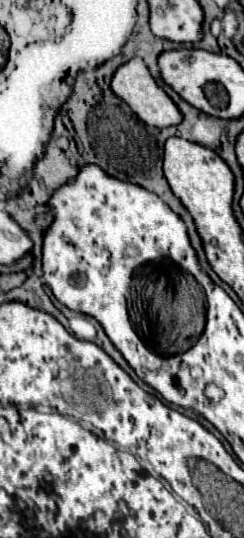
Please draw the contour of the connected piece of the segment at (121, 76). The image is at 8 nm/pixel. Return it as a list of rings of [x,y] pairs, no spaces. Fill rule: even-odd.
[[[131,59],[129,63],[121,65],[115,75],[113,75],[113,83],[111,89],[115,91],[115,95],[119,95],[133,111],[139,119],[143,119],[147,125],[153,127],[171,127],[171,125],[179,125],[183,121],[183,115],[179,111],[179,107],[173,103],[173,99],[157,85],[157,81],[153,79],[153,75],[149,73],[147,65],[143,63],[143,59]]]

